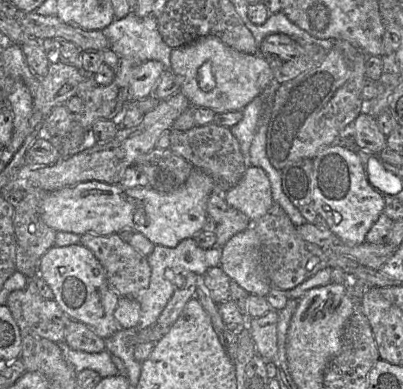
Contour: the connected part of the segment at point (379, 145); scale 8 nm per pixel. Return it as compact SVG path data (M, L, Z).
M360 113L341 132L340 138L352 138L357 149L379 153L387 148L386 136L380 131L374 117Z

